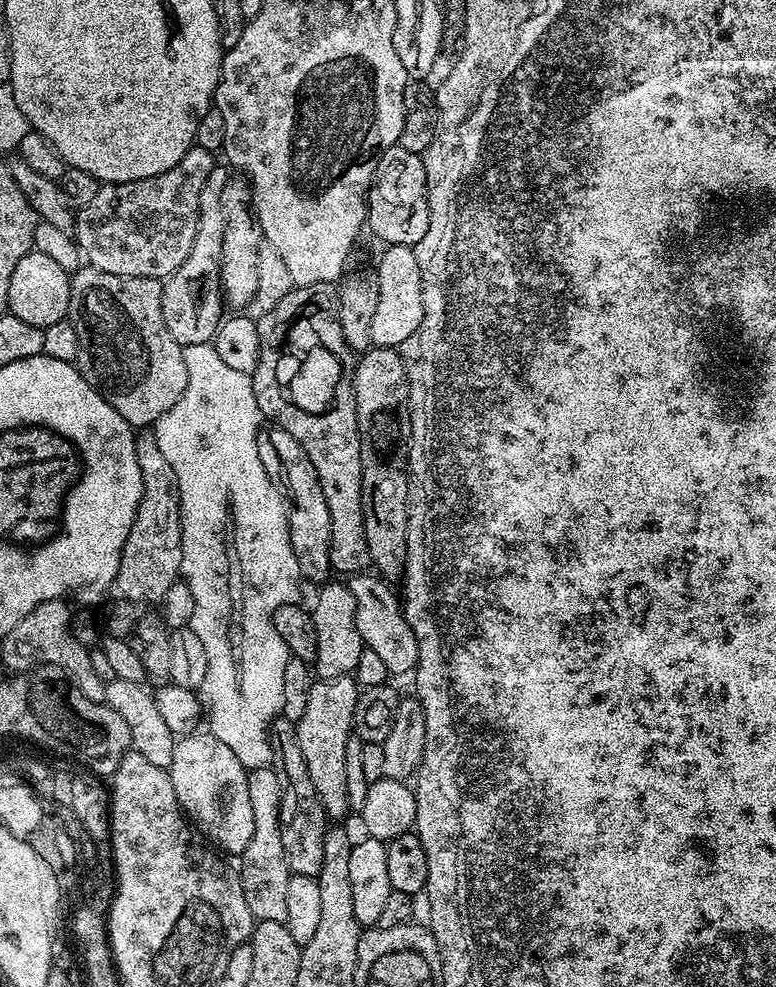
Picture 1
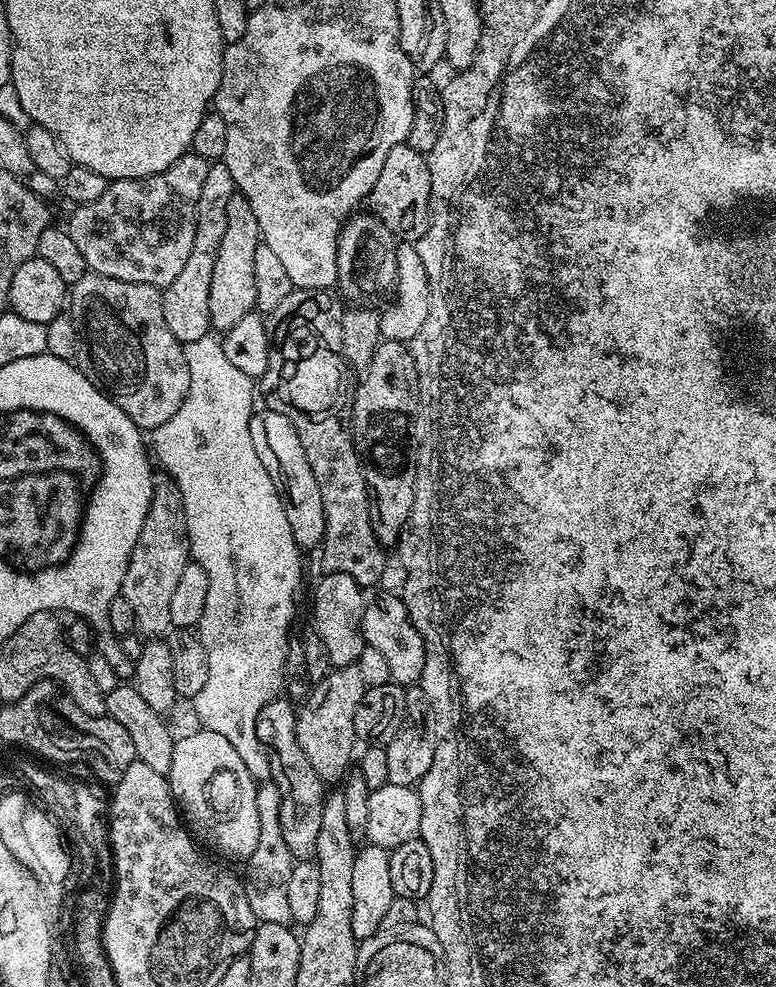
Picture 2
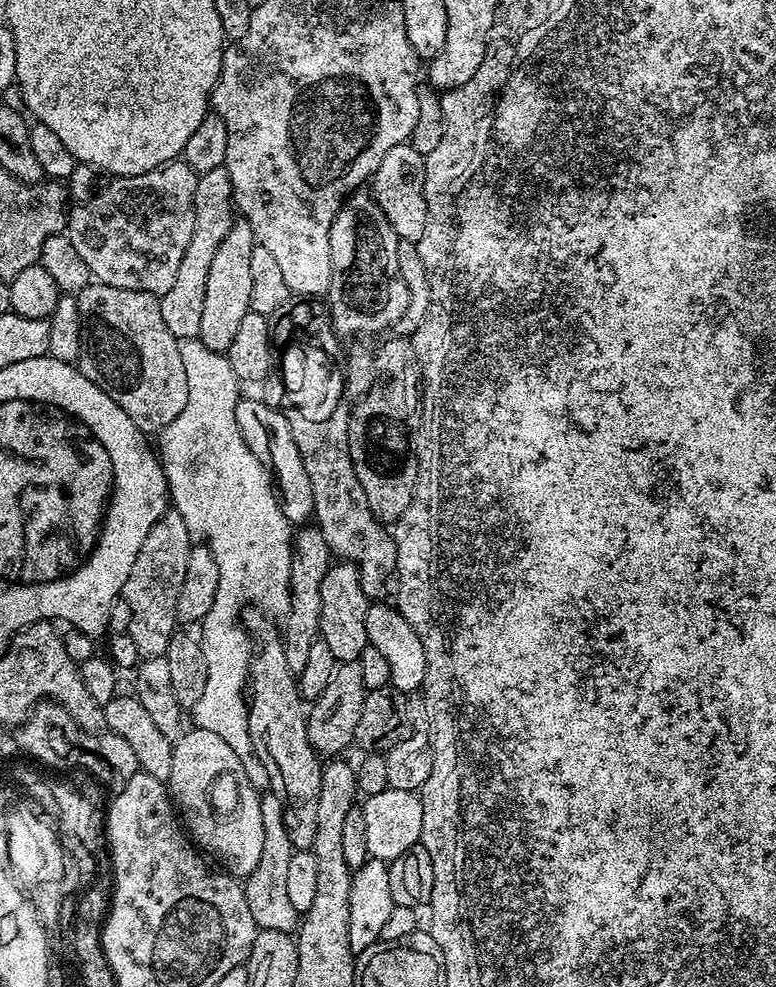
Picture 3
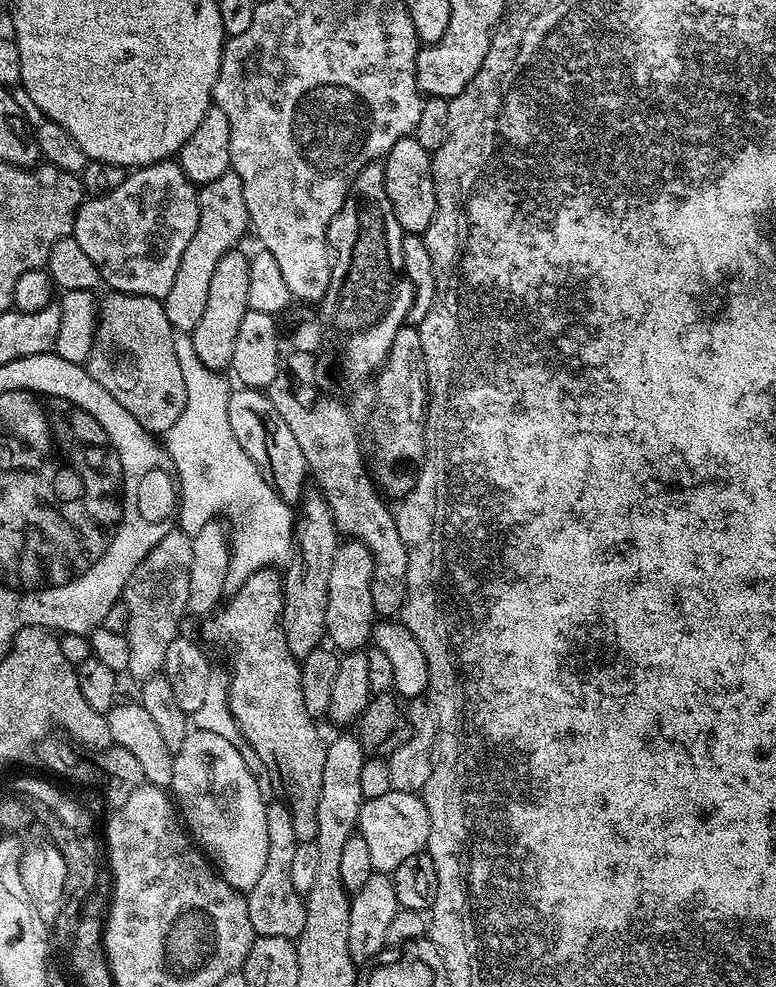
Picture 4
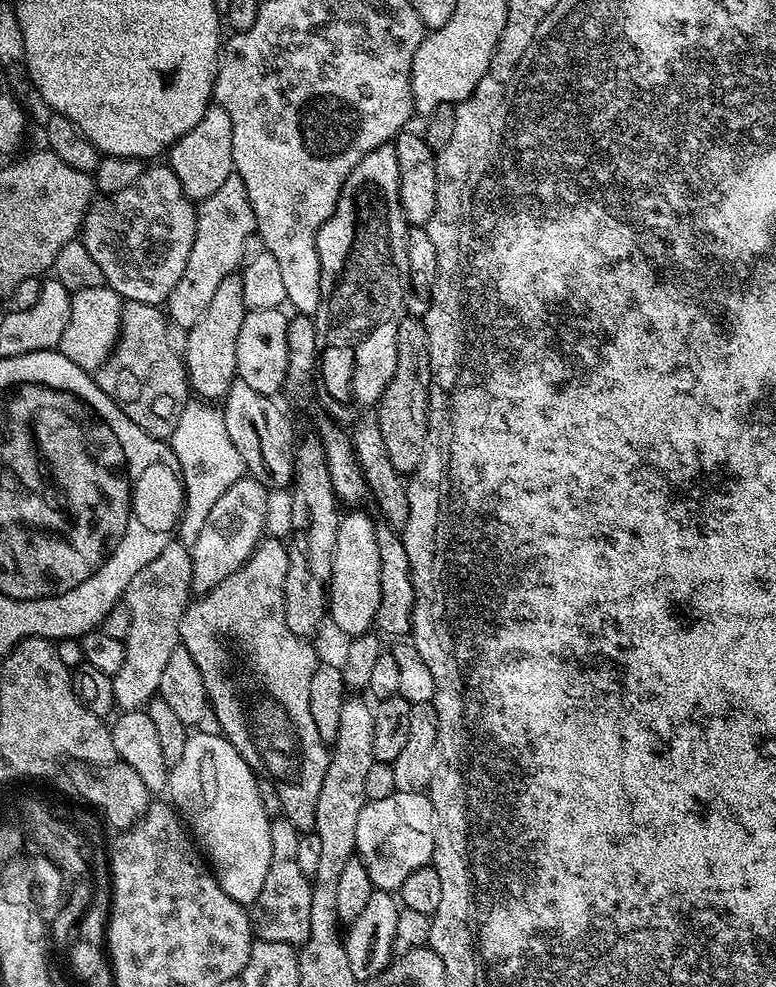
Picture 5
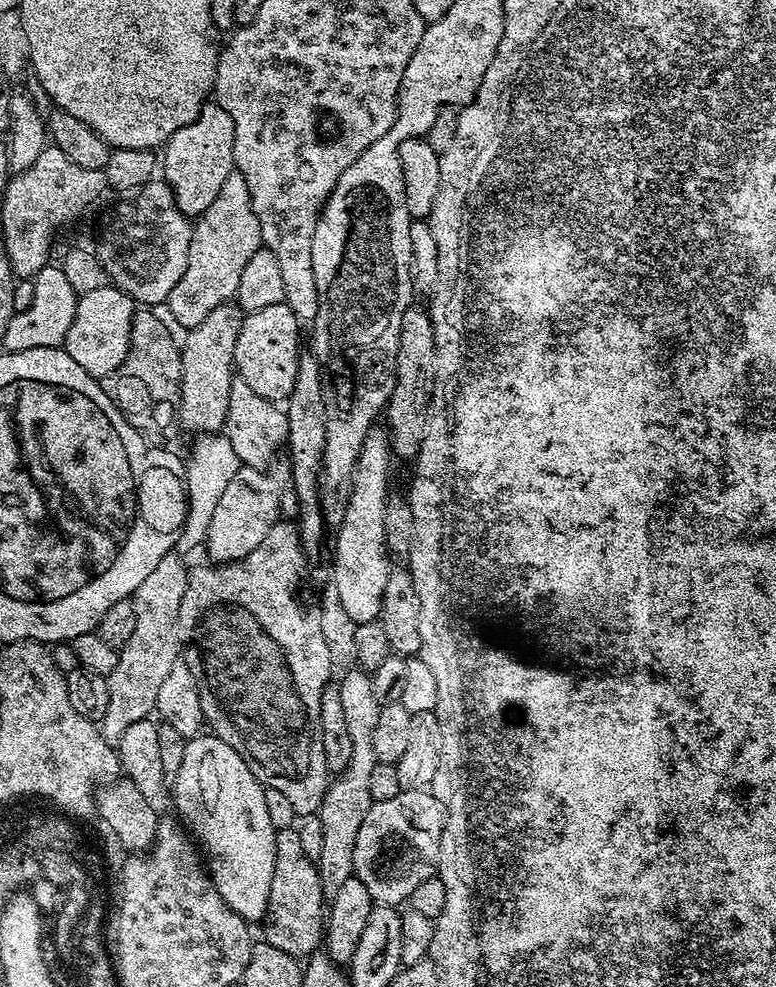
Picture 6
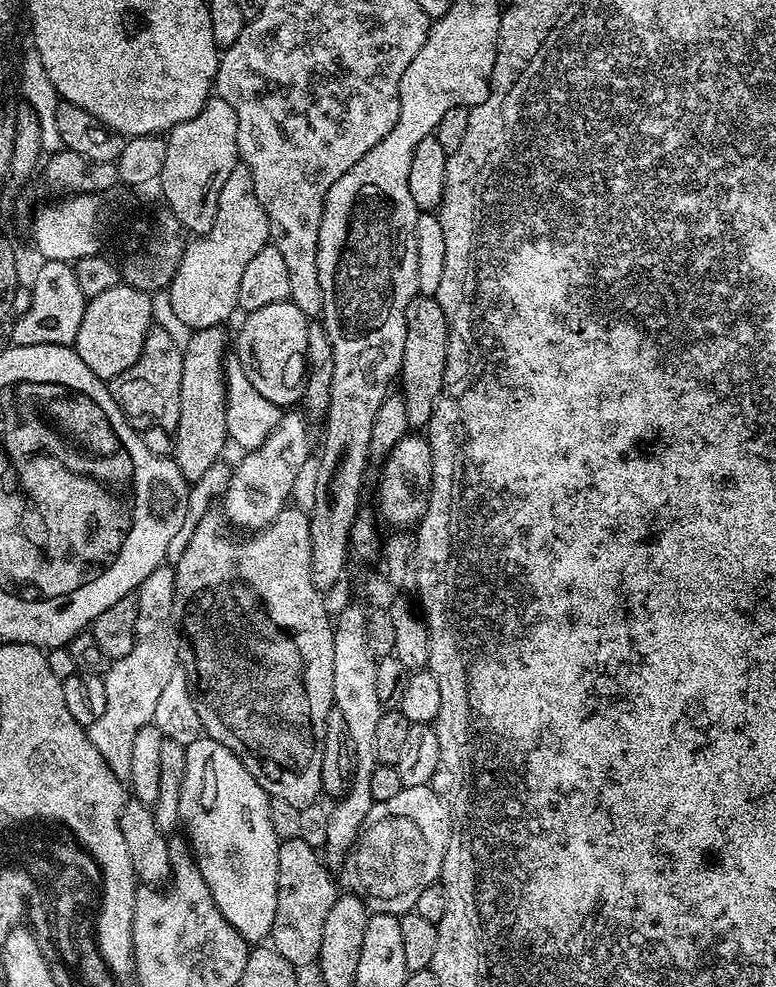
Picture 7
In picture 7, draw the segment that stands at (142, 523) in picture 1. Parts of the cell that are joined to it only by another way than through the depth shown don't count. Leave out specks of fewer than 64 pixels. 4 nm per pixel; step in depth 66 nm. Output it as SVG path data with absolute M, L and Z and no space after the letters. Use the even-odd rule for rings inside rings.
M161 566L154 569L150 578L140 583L134 595L138 602L138 622L136 637L130 654L121 660L111 661L104 673L106 686L106 714L98 722L87 725L88 740L94 742L98 754L114 770L120 781L128 780L130 774L131 751L134 750L134 737L142 726L152 723L154 709L158 707L158 698L170 674L178 667L178 633L176 622L172 618L174 594L176 593L176 569Z

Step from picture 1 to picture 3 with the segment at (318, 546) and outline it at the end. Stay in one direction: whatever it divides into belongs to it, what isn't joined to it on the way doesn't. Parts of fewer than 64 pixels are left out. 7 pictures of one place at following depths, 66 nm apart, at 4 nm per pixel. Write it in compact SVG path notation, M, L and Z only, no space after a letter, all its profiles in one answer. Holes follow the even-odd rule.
M241 398L236 403L236 417L242 438L250 450L254 450L254 458L258 458L260 465L272 478L282 514L286 514L289 524L293 526L307 525L314 516L314 490L310 486L310 474L306 474L302 454L298 454L298 442L294 442L294 434L290 434L286 418L277 408L270 407L260 398Z

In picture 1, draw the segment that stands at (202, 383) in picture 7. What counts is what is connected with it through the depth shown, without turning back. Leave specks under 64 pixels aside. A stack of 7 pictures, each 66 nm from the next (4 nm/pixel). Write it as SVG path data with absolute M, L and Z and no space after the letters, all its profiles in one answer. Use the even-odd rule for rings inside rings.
M229 175L226 186L222 186L222 214L226 221L220 263L224 302L229 309L244 310L247 304L251 305L255 301L258 294L258 250L262 250L266 241L258 222L251 183L243 175Z

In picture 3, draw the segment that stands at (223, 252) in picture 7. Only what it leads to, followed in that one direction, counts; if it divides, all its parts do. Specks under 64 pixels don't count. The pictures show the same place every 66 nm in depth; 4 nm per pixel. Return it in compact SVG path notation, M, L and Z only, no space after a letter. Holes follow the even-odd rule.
M224 167L199 173L194 190L194 234L190 234L190 243L186 246L186 254L182 254L182 263L178 266L174 283L164 296L159 297L162 319L176 340L194 340L199 337L202 301L206 299L206 274L210 274L210 262L214 253L218 246L222 246L222 238L230 234L232 223L237 218L230 174Z

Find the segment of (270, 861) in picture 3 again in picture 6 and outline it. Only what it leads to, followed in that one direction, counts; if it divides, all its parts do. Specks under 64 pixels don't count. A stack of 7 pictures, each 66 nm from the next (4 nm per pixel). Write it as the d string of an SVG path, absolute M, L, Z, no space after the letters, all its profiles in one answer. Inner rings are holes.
M295 827L279 829L274 850L274 878L270 878L268 915L263 925L263 943L283 950L285 954L307 958L321 947L325 919L326 897L316 861L302 850L302 838L298 838Z

